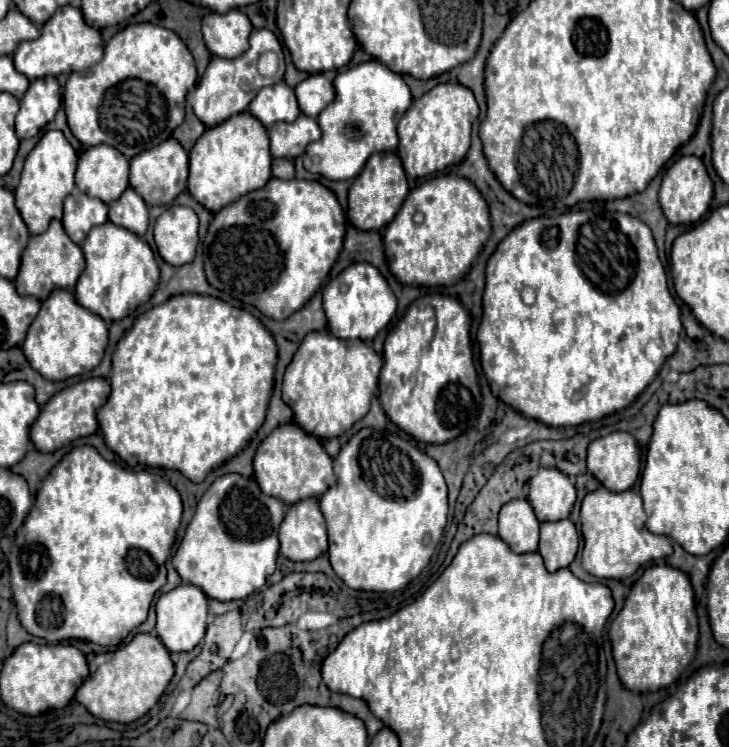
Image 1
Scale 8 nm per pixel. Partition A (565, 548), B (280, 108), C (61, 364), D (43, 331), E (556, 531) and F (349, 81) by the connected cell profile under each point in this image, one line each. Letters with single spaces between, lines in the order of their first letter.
A E
B
C D
F

